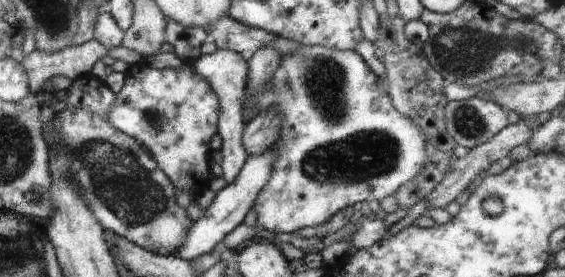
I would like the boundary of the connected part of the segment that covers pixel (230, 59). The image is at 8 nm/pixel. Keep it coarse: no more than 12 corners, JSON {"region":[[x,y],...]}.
{"region":[[216,48],[192,67],[212,86],[220,112],[226,184],[248,156],[242,109],[249,73],[238,52]]}

